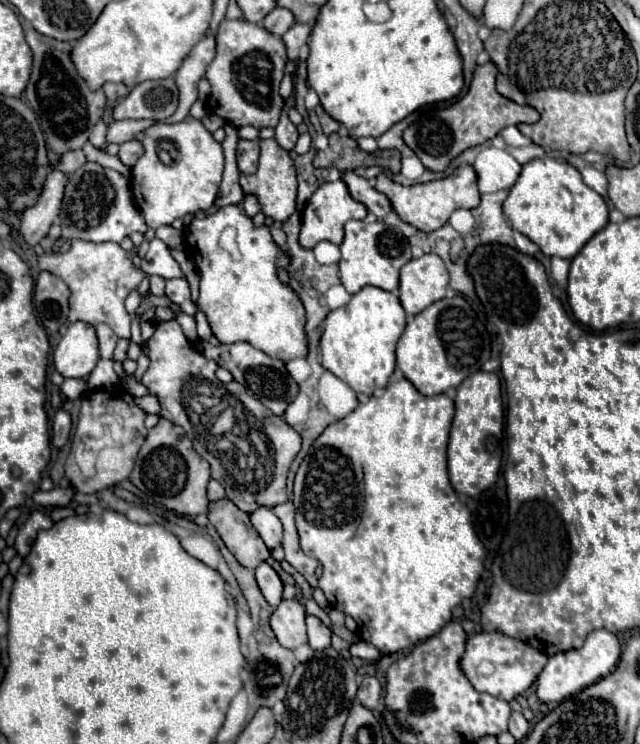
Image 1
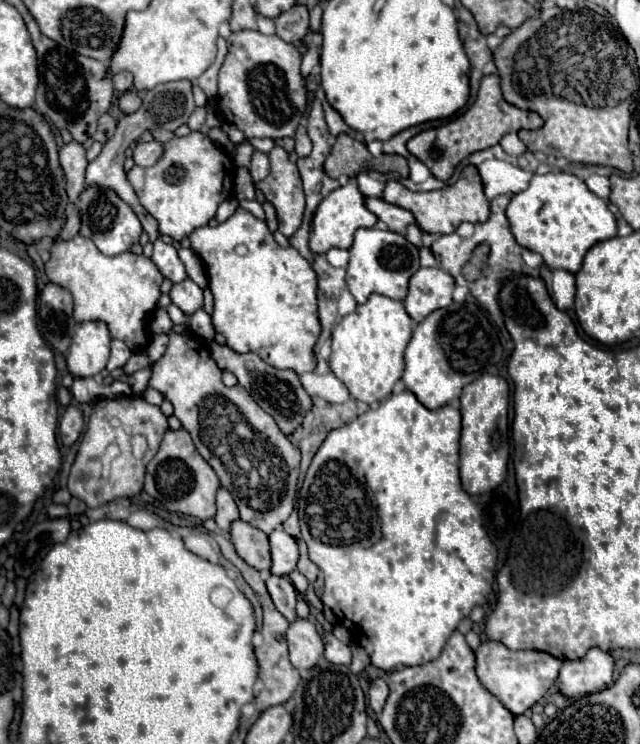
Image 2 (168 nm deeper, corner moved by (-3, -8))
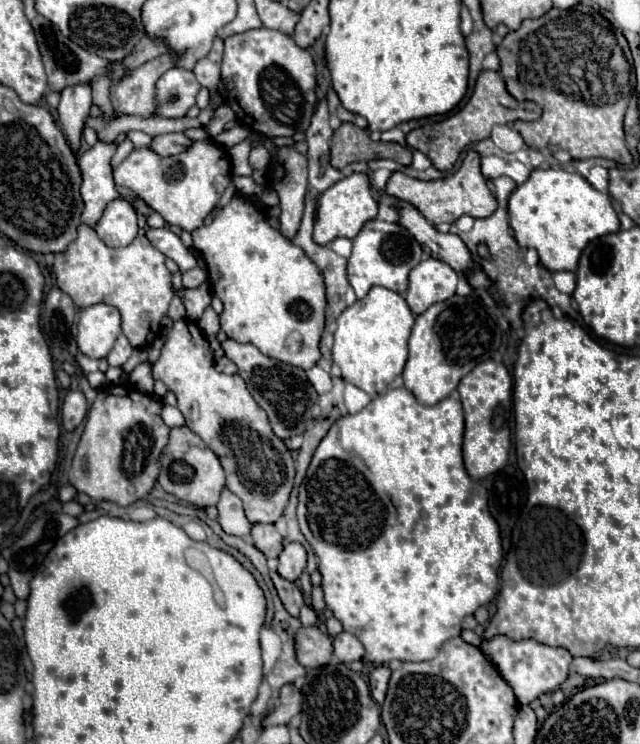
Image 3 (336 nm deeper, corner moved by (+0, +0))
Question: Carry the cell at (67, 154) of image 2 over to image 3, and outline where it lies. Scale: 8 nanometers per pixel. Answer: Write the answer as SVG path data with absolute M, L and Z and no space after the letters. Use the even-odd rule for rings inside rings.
M74 84L72 88L64 88L60 104L58 104L58 118L62 124L62 132L68 138L68 144L76 152L80 146L80 136L84 128L84 120L92 106L92 86L90 84Z

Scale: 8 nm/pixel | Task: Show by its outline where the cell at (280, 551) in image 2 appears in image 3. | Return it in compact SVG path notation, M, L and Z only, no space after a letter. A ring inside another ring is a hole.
M288 542L278 558L278 574L290 582L296 582L306 568L306 550L302 544Z

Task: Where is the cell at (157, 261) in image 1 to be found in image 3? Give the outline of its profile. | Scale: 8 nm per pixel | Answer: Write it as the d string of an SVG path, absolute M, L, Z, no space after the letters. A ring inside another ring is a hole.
M148 228L146 238L152 242L154 248L158 248L164 256L172 258L182 272L192 270L196 266L196 258L190 254L190 250L182 244L182 240L178 238L178 234L174 234L172 230L164 230L164 228Z

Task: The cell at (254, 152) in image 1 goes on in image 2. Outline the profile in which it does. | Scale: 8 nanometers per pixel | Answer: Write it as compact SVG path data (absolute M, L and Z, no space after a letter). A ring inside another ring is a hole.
M255 150L253 156L251 156L251 168L249 168L249 172L251 172L253 182L263 180L269 174L269 158L267 158L267 154Z

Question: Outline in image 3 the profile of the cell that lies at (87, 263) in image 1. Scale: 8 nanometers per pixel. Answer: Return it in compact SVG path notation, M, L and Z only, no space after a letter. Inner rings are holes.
M86 224L78 228L78 238L66 252L56 254L54 274L62 292L72 296L78 308L88 308L98 302L116 306L122 314L122 334L134 348L148 346L160 334L160 320L166 316L174 296L172 274L164 264L166 256L152 248L146 236L136 236L126 248L110 248Z

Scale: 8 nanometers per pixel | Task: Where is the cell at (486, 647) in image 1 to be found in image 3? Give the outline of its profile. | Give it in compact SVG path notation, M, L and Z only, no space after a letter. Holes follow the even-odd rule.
M496 636L488 642L482 642L480 648L492 660L492 664L498 668L502 678L512 686L520 704L530 704L540 694L554 692L556 688L560 688L560 684L568 678L570 664L572 664L572 654L566 648L552 648L552 646L540 644L536 640L514 642L506 636Z

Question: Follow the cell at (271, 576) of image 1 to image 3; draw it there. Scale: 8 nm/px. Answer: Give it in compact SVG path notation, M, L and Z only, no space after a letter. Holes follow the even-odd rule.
M270 572L270 578L272 578L274 586L276 586L276 592L278 592L284 608L286 608L292 616L298 616L298 614L300 614L300 608L304 606L304 598L302 598L300 588L298 588L294 582L284 580L278 572Z

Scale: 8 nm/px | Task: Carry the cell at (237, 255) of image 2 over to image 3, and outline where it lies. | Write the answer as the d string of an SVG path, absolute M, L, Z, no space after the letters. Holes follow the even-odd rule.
M234 194L232 200L214 216L212 224L196 228L192 232L192 238L194 248L202 252L208 270L220 270L220 278L212 286L224 302L220 326L228 334L228 338L256 344L256 348L260 348L260 352L264 352L266 356L304 370L314 366L320 360L318 344L324 330L326 288L322 272L304 254L304 250L294 246L276 228L272 228L266 216L258 212L242 194Z

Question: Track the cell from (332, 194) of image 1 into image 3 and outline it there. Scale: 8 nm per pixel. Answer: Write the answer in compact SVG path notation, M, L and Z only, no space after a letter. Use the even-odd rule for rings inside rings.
M354 172L352 176L330 186L320 196L316 220L314 220L314 242L316 244L328 244L328 242L332 242L334 238L340 238L340 236L354 238L368 220L376 218L376 214L378 214L378 200L372 196L368 176Z

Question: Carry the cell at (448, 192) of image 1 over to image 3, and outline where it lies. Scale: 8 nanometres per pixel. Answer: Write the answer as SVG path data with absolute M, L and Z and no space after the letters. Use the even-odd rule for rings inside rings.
M470 150L468 152L468 158L464 160L462 168L454 174L454 176L448 176L448 178L442 178L442 180L430 180L430 182L424 182L424 180L416 180L416 178L410 178L406 176L404 172L394 172L392 178L388 180L386 184L386 192L390 196L396 196L400 198L402 202L408 202L412 204L414 208L420 210L420 214L430 222L430 224L442 224L442 222L456 222L462 214L470 214L472 218L486 218L490 216L498 204L496 204L496 198L492 196L492 192L488 190L486 186L486 178L482 176L480 172L480 156L478 152Z

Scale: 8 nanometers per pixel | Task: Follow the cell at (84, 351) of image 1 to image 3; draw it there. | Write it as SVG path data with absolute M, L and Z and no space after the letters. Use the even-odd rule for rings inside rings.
M94 304L82 310L78 322L78 348L90 358L104 358L120 336L120 312L110 304Z

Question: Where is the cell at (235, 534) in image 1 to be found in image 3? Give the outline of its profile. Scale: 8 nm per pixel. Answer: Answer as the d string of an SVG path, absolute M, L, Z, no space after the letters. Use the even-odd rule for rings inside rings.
M254 524L252 526L254 546L264 552L268 558L278 558L284 548L284 536L276 530L274 524Z

